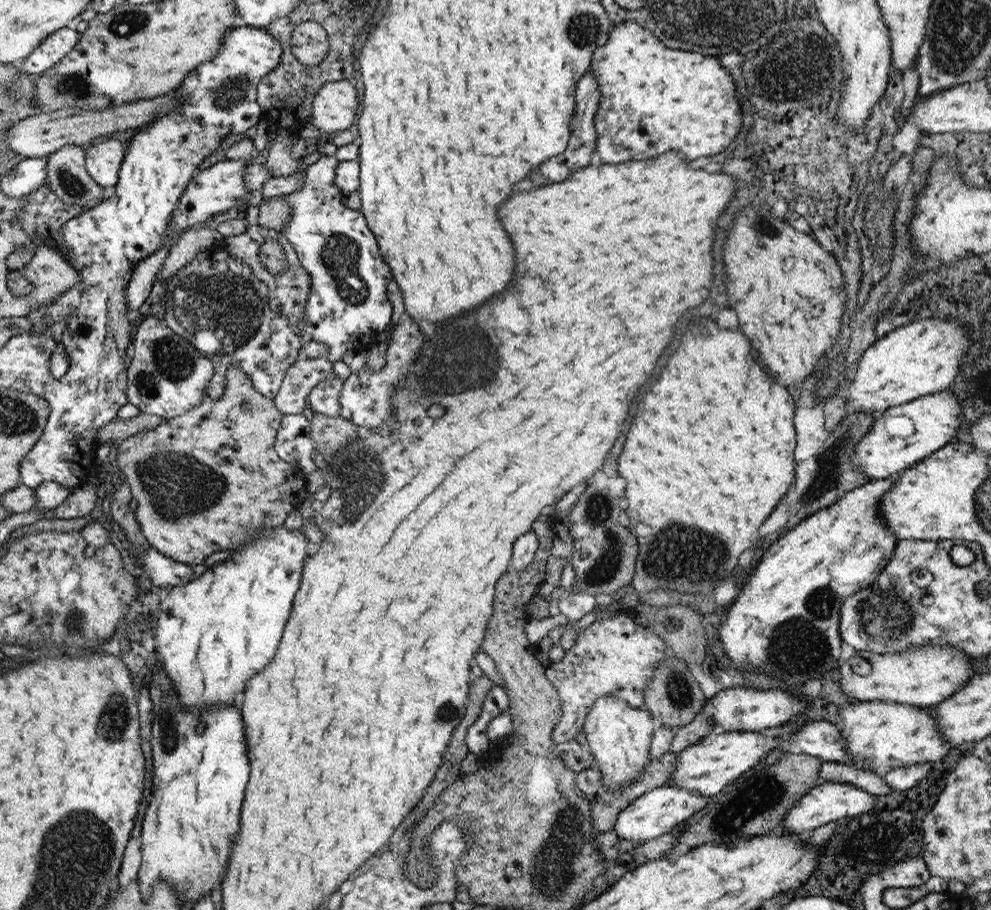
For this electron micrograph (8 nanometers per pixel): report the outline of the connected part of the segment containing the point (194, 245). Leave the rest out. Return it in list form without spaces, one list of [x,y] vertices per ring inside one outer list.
[[[205,227],[189,228],[172,246],[163,267],[159,270],[160,278],[165,282],[192,261],[200,253],[200,250],[220,243],[222,240],[224,238],[216,230]]]

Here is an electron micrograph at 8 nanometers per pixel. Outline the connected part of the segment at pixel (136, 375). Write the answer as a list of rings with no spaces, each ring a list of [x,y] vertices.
[[[150,315],[144,318],[137,328],[132,352],[134,356],[129,360],[124,374],[125,394],[128,403],[137,406],[140,412],[171,419],[202,402],[203,390],[206,390],[214,373],[212,360],[198,351],[192,343],[178,336],[158,317]]]

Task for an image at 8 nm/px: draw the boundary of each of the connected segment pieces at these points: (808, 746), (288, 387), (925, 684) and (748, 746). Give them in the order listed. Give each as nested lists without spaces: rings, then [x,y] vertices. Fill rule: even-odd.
[[[810,720],[796,732],[790,732],[794,749],[823,761],[850,762],[846,740],[838,726],[826,720]]]
[[[325,357],[296,360],[288,367],[280,390],[276,393],[273,402],[276,408],[288,414],[302,414],[308,403],[310,391],[316,385],[330,378],[334,366]]]
[[[924,645],[902,653],[877,654],[856,651],[854,655],[840,664],[840,686],[847,699],[862,702],[887,702],[930,709],[964,688],[974,675],[969,659],[955,647],[936,647]],[[866,660],[870,664],[868,674],[858,674],[856,668]]]
[[[710,732],[696,744],[691,744],[681,750],[676,757],[676,765],[672,777],[665,785],[673,785],[688,793],[695,793],[702,797],[712,797],[722,791],[722,788],[733,783],[738,776],[754,768],[762,759],[777,748],[781,739],[762,732]]]

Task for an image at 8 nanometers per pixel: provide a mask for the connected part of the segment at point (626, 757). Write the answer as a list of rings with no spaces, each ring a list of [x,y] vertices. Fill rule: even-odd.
[[[602,696],[594,702],[583,726],[588,746],[594,755],[596,768],[602,771],[603,784],[609,790],[621,790],[635,782],[638,773],[646,771],[652,760],[650,743],[654,733],[653,717],[643,708],[633,708],[622,699]]]

